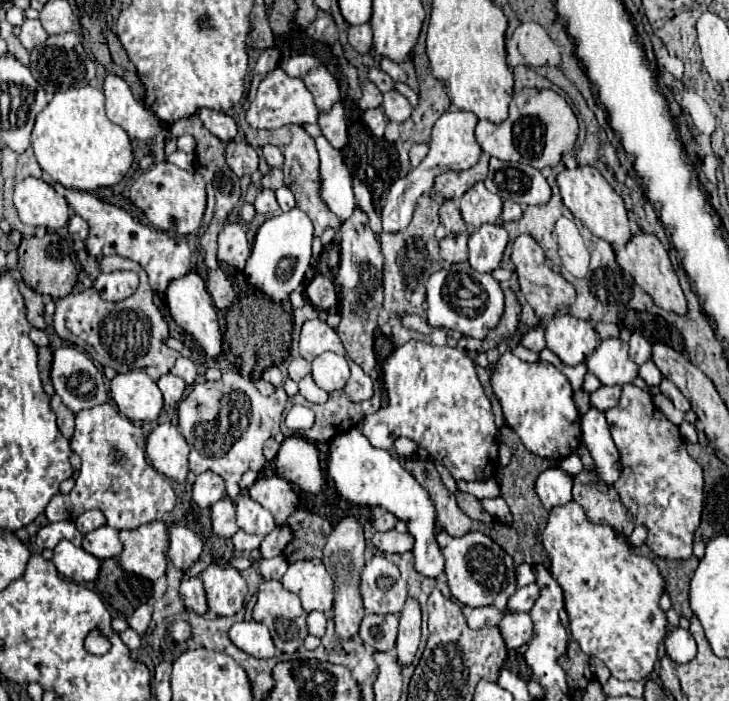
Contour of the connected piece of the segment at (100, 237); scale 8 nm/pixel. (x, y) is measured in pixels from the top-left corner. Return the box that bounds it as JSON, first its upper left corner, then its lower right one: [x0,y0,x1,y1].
[52,183,190,291]

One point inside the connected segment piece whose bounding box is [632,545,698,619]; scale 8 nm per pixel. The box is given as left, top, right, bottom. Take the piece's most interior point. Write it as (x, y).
(676, 573)

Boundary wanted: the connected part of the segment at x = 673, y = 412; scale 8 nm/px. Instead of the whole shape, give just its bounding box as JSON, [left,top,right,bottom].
[654,393,684,425]

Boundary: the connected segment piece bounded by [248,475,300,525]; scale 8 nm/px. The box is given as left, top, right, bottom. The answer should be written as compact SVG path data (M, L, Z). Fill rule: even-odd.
M262 477L250 489L248 495L268 509L278 525L284 525L286 519L298 509L298 495L286 479L280 477Z

